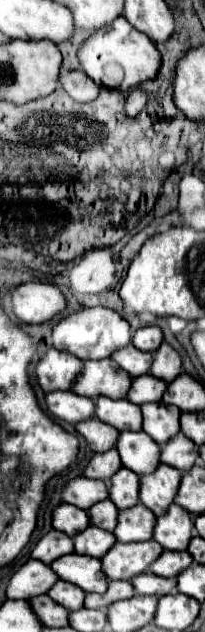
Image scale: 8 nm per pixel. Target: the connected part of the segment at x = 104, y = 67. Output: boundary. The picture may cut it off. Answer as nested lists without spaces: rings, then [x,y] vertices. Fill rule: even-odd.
[[[117,17],[111,23],[111,27],[97,29],[91,37],[87,37],[77,49],[77,59],[79,59],[79,65],[85,71],[85,75],[91,77],[97,85],[103,85],[109,89],[119,89],[119,91],[125,91],[131,85],[153,79],[161,65],[159,51],[153,45],[153,41],[145,33],[131,27],[127,23],[127,19],[123,19],[123,17]]]

